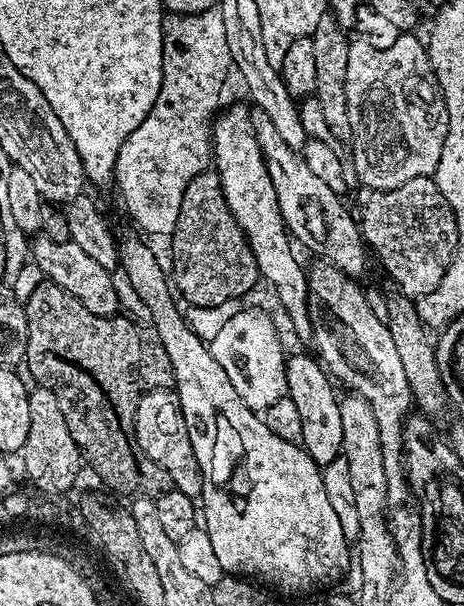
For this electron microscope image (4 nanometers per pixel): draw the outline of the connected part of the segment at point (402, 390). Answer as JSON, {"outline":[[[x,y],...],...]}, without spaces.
{"outline":[[[316,261],[308,272],[308,316],[312,333],[311,342],[316,342],[315,354],[325,371],[341,388],[370,401],[370,409],[374,409],[374,421],[378,421],[378,433],[382,437],[382,457],[386,465],[388,478],[388,498],[393,504],[404,499],[406,488],[406,472],[402,462],[404,453],[404,421],[413,410],[410,381],[406,381],[406,372],[402,369],[402,361],[398,357],[398,349],[394,346],[394,337],[390,337],[387,323],[380,321],[370,309],[365,295],[365,288],[353,276],[342,273],[334,264],[325,261]]]}

